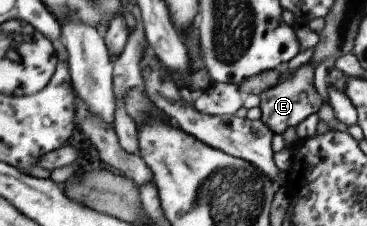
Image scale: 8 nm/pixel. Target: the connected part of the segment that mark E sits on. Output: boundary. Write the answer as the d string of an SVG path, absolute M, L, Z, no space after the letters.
M305 63L297 69L289 72L284 67L280 67L279 80L277 84L263 92L259 92L259 108L261 122L271 130L273 134L285 135L294 126L297 126L304 118L310 114L317 113L323 100L319 92L315 90L313 84L313 69L311 63Z

